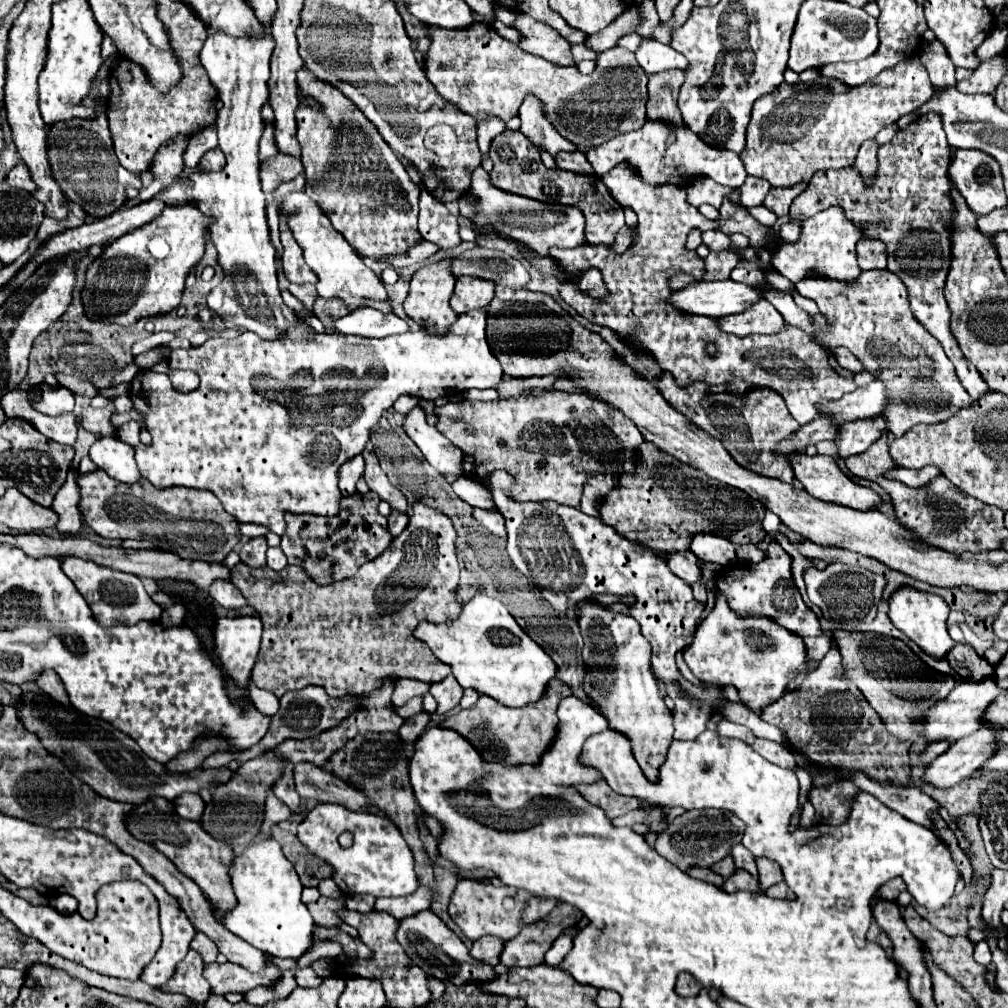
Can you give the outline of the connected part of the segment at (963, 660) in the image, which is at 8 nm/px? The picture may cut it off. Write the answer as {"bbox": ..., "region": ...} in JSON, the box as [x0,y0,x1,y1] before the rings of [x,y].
{"bbox":[946,642,994,678],"region":[[[958,642],[946,654],[946,660],[964,678],[966,676],[990,676],[990,672],[994,672],[994,666],[984,656],[980,656],[970,644]]]}

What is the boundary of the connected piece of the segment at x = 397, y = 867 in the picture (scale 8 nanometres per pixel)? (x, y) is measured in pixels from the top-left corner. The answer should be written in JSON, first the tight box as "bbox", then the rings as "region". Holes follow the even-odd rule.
{"bbox":[297,804,418,898],"region":[[[316,804],[298,825],[297,837],[311,853],[333,867],[332,879],[346,896],[372,894],[376,898],[396,898],[408,896],[408,884],[418,884],[412,850],[392,820],[370,812],[352,812],[338,804]],[[342,832],[354,834],[350,848],[338,844]]]}

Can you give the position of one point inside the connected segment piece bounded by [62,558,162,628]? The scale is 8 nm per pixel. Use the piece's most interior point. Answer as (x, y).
(117, 599)

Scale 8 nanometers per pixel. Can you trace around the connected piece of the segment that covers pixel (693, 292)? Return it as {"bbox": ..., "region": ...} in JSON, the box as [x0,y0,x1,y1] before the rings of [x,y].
{"bbox":[670,280,764,318],"region":[[[734,280],[696,282],[670,296],[670,302],[686,314],[702,314],[722,318],[738,314],[764,298],[764,290]]]}

